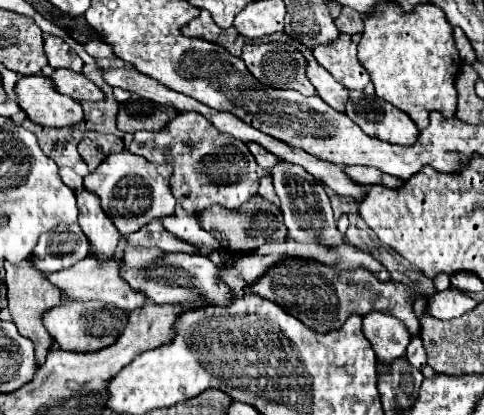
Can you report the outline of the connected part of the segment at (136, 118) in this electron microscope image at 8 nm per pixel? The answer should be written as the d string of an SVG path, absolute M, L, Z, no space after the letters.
M133 97L121 103L119 113L117 113L117 129L123 133L137 133L139 129L159 131L175 115L177 111L171 107Z

